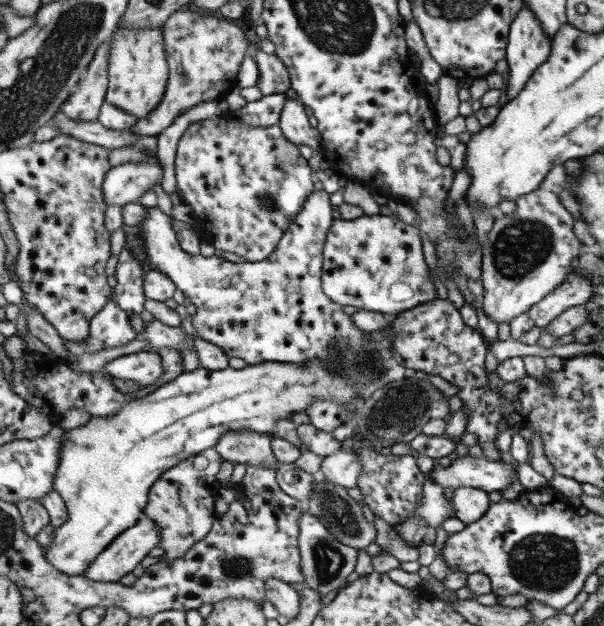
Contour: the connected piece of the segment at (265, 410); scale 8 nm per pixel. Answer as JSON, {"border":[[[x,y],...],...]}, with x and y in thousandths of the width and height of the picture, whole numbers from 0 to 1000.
{"border":[[[535,577],[513,578],[500,585],[492,580],[480,578],[437,578],[432,581],[411,581],[404,589],[394,588],[371,588],[366,591],[349,591],[348,588],[331,588],[325,593],[305,594],[298,597],[290,607],[273,612],[257,625],[248,626],[238,636],[225,636],[210,647],[202,649],[202,657],[189,666],[156,666],[131,684],[116,685],[109,692],[106,701],[106,717],[103,717],[103,736],[99,746],[94,749],[93,764],[89,768],[89,783],[99,789],[108,799],[111,812],[114,813],[116,826],[103,842],[93,843],[93,858],[83,874],[75,875],[75,890],[89,903],[89,907],[103,915],[118,920],[141,919],[161,891],[175,880],[177,874],[185,871],[187,864],[222,842],[230,834],[230,829],[240,824],[242,808],[247,807],[247,789],[253,783],[255,773],[273,759],[275,752],[291,746],[301,736],[315,730],[328,728],[334,720],[359,716],[361,706],[377,693],[377,690],[424,690],[437,696],[447,696],[457,685],[460,685],[460,673],[464,669],[480,671],[483,660],[507,655],[525,641],[525,637],[551,637],[561,644],[581,647],[588,644],[591,634],[591,618],[566,597],[560,594],[546,594]]]}

